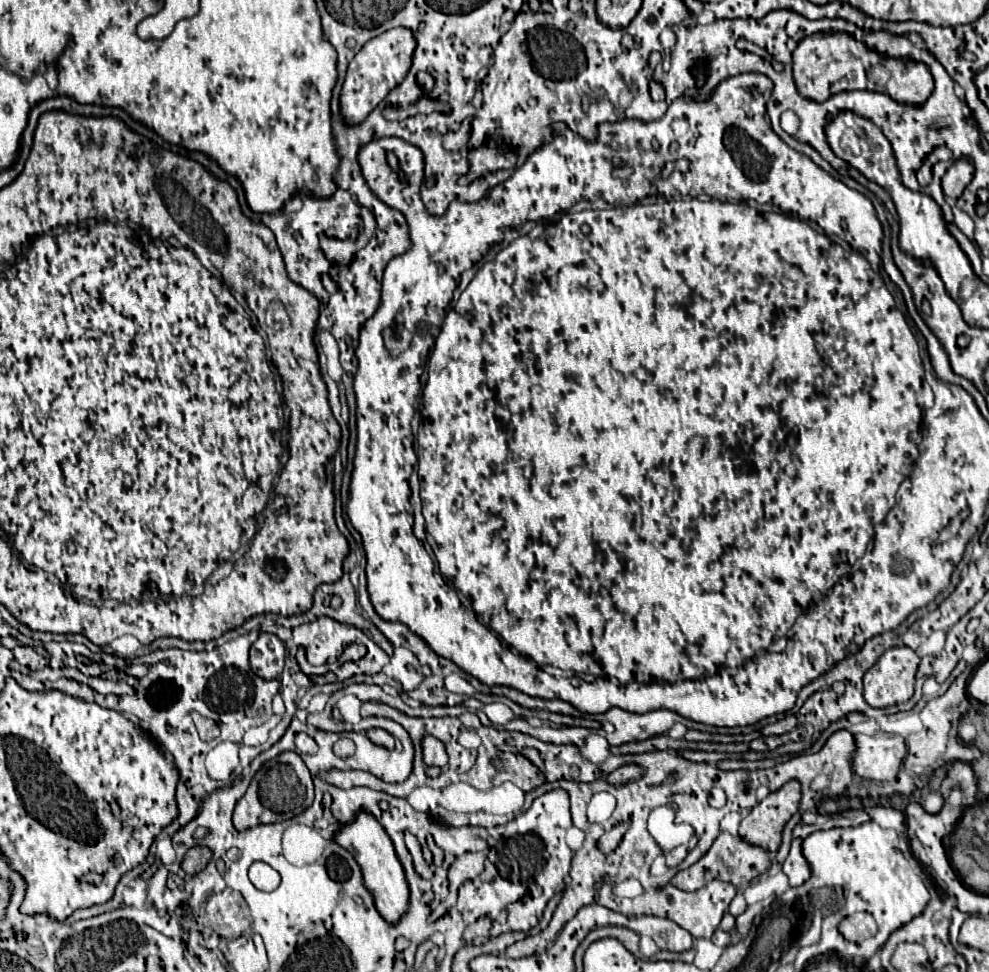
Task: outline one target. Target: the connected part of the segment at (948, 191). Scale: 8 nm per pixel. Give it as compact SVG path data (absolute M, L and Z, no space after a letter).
M957 160L951 164L951 168L943 176L943 192L947 196L947 202L955 204L957 198L961 198L967 184L973 180L973 164L969 160Z

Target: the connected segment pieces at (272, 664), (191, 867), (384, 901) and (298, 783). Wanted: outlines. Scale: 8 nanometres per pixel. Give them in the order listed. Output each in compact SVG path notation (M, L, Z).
M259 634L250 648L251 670L263 680L277 680L285 664L285 644L275 634Z
M193 846L193 848L187 850L187 854L185 854L183 862L181 862L181 868L189 876L197 874L197 872L201 872L207 866L207 862L211 860L211 856L213 856L213 852L207 846Z
M361 810L361 812L355 814L355 820L351 824L343 826L335 834L335 842L339 846L347 848L357 858L357 862L361 864L365 886L373 892L375 906L377 906L379 914L387 922L397 922L407 910L409 888L407 888L407 882L405 882L403 866L401 866L395 850L393 850L393 842L389 838L389 834L385 832L385 828L377 822L377 818L373 818L373 814L369 814L367 810Z
M281 752L275 760L265 762L253 776L245 796L237 802L233 812L233 824L237 830L253 828L255 824L271 824L279 820L289 820L313 802L313 778L305 762L297 752Z

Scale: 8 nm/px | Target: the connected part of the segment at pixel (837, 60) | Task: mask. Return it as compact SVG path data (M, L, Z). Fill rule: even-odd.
M817 32L809 38L803 38L793 52L793 78L801 96L823 102L831 94L843 90L863 88L857 84L857 76L871 64L877 64L881 58L875 58L875 50L867 48L861 40L855 40L853 34L847 32Z

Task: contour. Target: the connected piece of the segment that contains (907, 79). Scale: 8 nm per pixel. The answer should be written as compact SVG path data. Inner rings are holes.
M885 58L885 66L891 74L883 92L897 102L921 104L933 92L933 76L923 62Z

